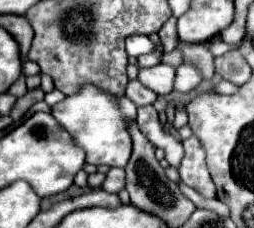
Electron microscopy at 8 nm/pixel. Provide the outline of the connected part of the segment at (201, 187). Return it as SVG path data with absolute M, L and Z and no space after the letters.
M191 135L187 141L183 141L183 147L185 147L185 157L179 167L181 181L193 187L203 197L209 197L209 199L215 197L215 185L207 171L207 163L205 163L205 155L199 139Z

